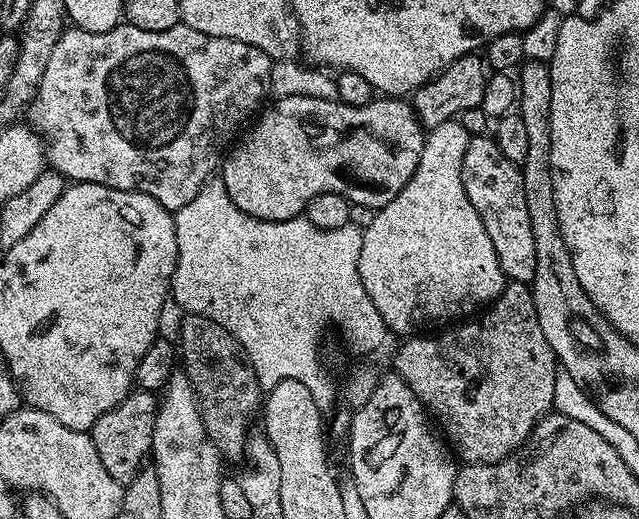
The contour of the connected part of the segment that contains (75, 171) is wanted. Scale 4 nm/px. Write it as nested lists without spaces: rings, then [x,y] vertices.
[[[127,23],[115,25],[110,31],[82,31],[68,27],[58,39],[58,43],[54,43],[54,51],[46,63],[46,71],[42,71],[42,83],[38,83],[38,91],[28,104],[26,121],[42,138],[47,164],[69,182],[98,183],[122,191],[150,195],[162,207],[175,211],[186,207],[186,203],[190,203],[190,199],[194,199],[194,195],[202,191],[208,178],[217,172],[229,148],[228,140],[233,136],[232,141],[241,132],[240,124],[265,104],[264,96],[269,96],[270,93],[272,65],[272,58],[258,51],[258,47],[250,43],[238,43],[234,39],[218,39],[214,35],[202,35],[202,31],[194,31],[182,24],[170,27],[166,31],[142,31],[142,27],[134,27]]]

